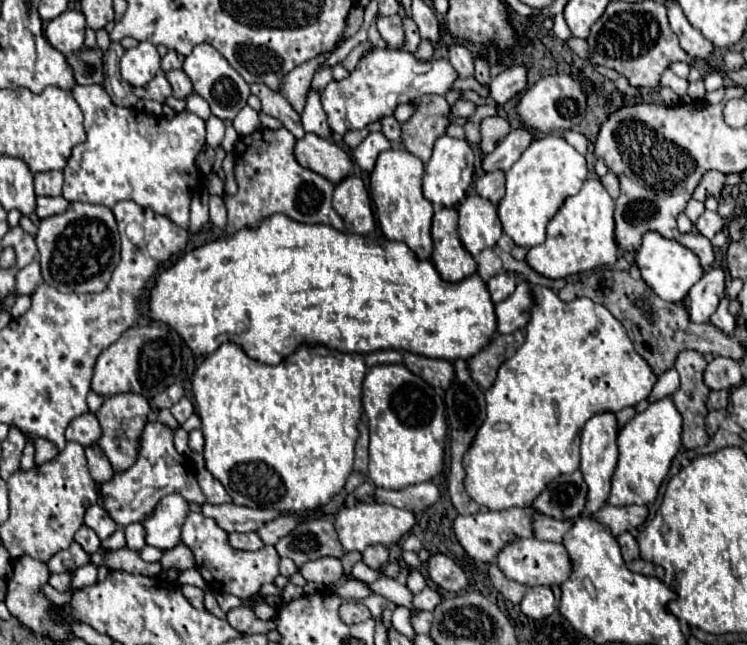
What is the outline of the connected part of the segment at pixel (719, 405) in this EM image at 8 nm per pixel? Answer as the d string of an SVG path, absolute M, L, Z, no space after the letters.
M718 390L718 392L710 392L710 396L708 396L708 408L710 410L722 410L722 408L726 408L728 406L728 396L730 396L730 392L728 390Z

